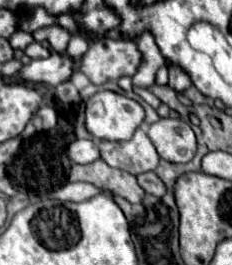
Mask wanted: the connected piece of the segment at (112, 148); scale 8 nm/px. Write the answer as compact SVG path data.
M139 127L127 141L99 141L97 147L107 165L123 169L131 175L153 171L159 163L159 153L143 127Z

